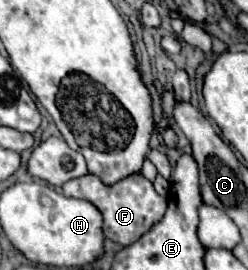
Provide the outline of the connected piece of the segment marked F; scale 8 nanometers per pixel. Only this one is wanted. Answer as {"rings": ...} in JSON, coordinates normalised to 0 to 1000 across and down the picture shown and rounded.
{"rings":[[[347,644],[347,652],[266,674],[250,689],[250,711],[282,733],[323,733],[323,741],[371,748],[419,807],[419,837],[411,837],[419,874],[484,911],[524,911],[573,867],[589,867],[621,830],[637,830],[653,815],[653,800],[669,793],[669,763],[677,763],[669,733],[637,726],[613,674],[589,667],[573,644],[532,644],[460,689],[419,689],[395,667],[395,652]]]}

